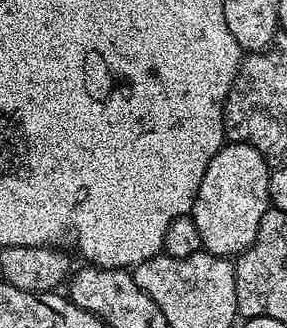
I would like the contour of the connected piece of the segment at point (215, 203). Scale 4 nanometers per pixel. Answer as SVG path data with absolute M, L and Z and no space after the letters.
M224 143L219 153L205 166L205 178L197 181L197 198L189 213L197 226L197 234L201 234L202 251L212 252L214 256L234 258L254 244L261 218L269 211L269 161L251 144Z

